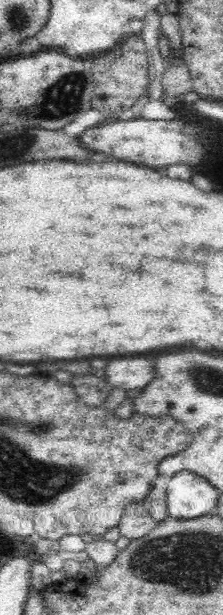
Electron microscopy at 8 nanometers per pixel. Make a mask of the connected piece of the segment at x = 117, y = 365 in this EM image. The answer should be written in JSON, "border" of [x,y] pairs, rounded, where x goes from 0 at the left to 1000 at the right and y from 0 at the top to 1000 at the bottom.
{"border":[[[534,580],[498,584],[444,605],[484,624],[543,633],[646,631],[695,610],[695,587],[659,587],[659,580]]]}

